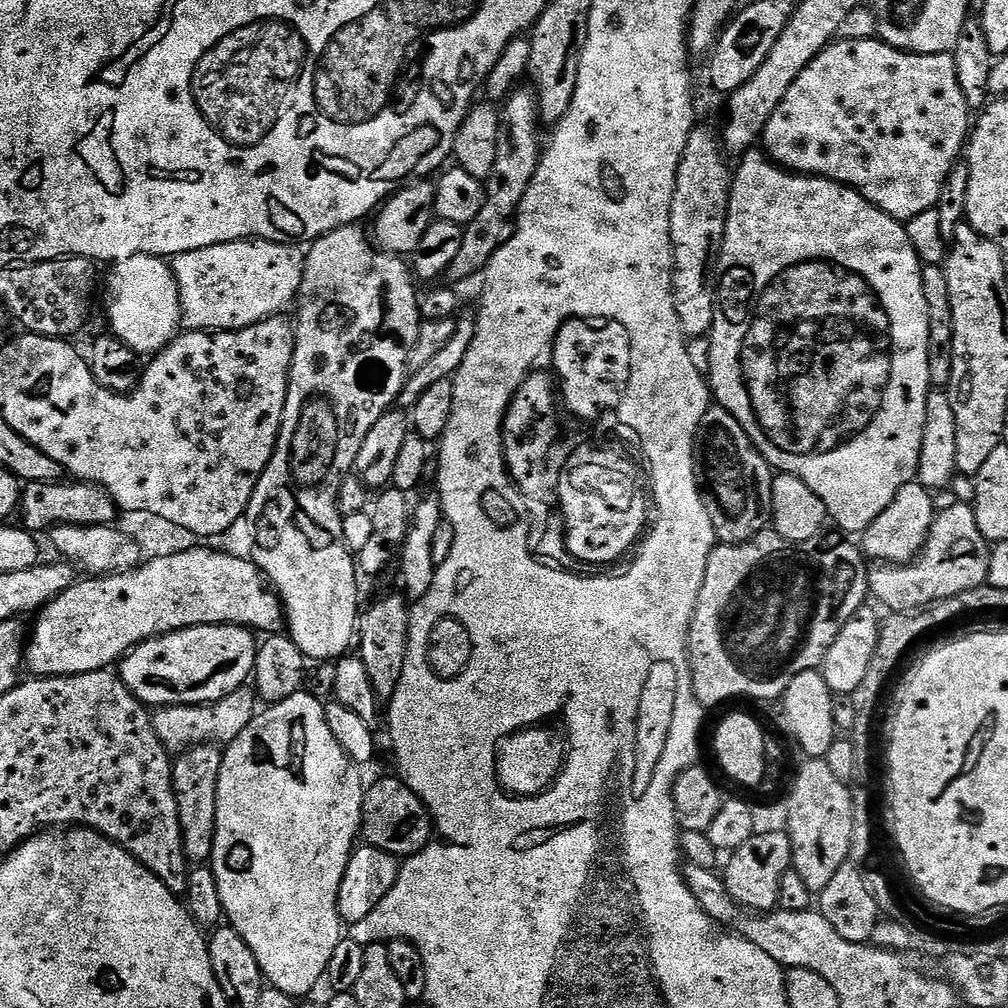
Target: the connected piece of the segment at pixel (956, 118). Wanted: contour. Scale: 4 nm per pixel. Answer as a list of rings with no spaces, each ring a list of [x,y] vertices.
[[[879,38],[874,40],[841,39],[839,42],[829,44],[823,52],[814,57],[810,66],[806,66],[806,70],[802,70],[802,74],[796,79],[794,86],[790,86],[790,90],[786,90],[786,98],[782,98],[778,110],[774,110],[774,114],[766,126],[762,137],[762,148],[773,164],[793,174],[823,176],[826,180],[833,180],[848,188],[855,188],[875,208],[890,214],[896,220],[906,222],[926,210],[937,207],[939,195],[943,192],[947,176],[965,155],[966,145],[970,139],[968,115],[970,115],[970,109],[966,102],[966,94],[962,94],[962,86],[958,84],[958,70],[954,66],[951,52],[919,56],[913,52],[899,52],[897,48],[892,48]]]

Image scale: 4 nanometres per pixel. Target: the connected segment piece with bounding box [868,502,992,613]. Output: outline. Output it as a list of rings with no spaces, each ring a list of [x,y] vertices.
[[[958,502],[950,510],[937,512],[936,521],[924,550],[910,564],[877,563],[868,570],[868,590],[873,601],[885,603],[892,613],[923,610],[946,598],[966,594],[966,590],[988,583],[992,548],[978,530],[976,509],[971,503]]]

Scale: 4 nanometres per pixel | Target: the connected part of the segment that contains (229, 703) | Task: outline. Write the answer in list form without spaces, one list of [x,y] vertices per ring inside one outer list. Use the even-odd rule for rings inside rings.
[[[245,686],[234,690],[234,694],[226,694],[216,704],[173,704],[159,709],[152,717],[152,725],[158,738],[164,743],[169,753],[179,754],[196,744],[217,744],[227,746],[231,744],[242,730],[258,714],[258,697],[255,687]]]

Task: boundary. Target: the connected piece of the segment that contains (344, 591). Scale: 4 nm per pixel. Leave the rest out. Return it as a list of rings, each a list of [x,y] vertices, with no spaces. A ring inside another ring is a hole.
[[[359,223],[347,224],[344,228],[334,230],[325,236],[319,236],[317,240],[311,241],[310,247],[307,249],[305,255],[305,276],[302,278],[298,295],[300,313],[294,316],[296,349],[292,355],[292,368],[288,372],[288,393],[286,394],[286,406],[282,414],[280,436],[276,439],[276,449],[270,458],[270,462],[263,474],[260,475],[260,481],[256,484],[256,489],[250,498],[246,513],[246,524],[252,527],[252,553],[250,553],[250,559],[253,564],[260,567],[269,585],[278,593],[280,603],[284,606],[287,635],[292,637],[292,641],[298,646],[298,650],[302,650],[302,654],[309,661],[329,660],[329,662],[335,662],[351,649],[348,648],[351,644],[353,647],[354,637],[358,632],[358,617],[362,612],[360,584],[356,581],[356,576],[358,577],[358,560],[354,553],[348,549],[346,542],[342,538],[344,517],[340,514],[338,494],[340,493],[342,482],[355,469],[358,450],[362,450],[362,442],[366,442],[366,434],[370,434],[370,430],[374,425],[400,399],[400,391],[404,389],[405,383],[410,376],[408,360],[410,364],[416,351],[416,343],[420,340],[420,326],[422,323],[420,296],[418,291],[416,292],[417,281],[414,279],[413,269],[409,265],[407,268],[404,265],[407,263],[401,257],[393,256],[390,252],[381,252],[379,247],[370,239],[369,233],[367,236],[360,227]]]

